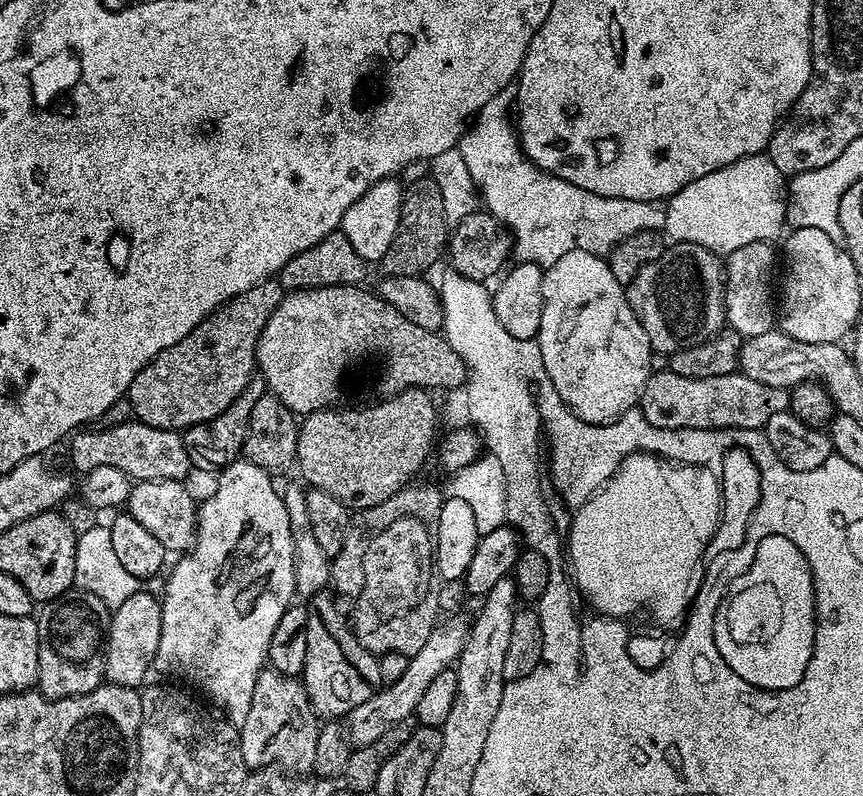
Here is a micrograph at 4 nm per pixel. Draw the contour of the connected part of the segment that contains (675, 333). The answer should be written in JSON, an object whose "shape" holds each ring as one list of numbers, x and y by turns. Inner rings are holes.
{"shape":[[677,244,665,247,664,252,654,262,642,266,638,274,626,286,628,302,637,315,650,340,653,353,671,354,698,346,715,336,725,327,724,318,724,285,726,283,726,268,717,253,706,250,706,246,693,244]]}

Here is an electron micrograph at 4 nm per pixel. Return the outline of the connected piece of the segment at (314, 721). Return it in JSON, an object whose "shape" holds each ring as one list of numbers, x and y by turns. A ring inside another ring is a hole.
{"shape":[[265,666,254,682,254,699,250,714,240,730,240,749,245,765,256,769,279,764,292,774,312,772,314,750,318,742,321,721,318,719,303,683,295,676,287,676]]}

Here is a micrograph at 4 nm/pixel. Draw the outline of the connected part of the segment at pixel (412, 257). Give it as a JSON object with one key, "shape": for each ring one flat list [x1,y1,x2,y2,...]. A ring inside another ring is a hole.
{"shape":[[425,176,407,185,397,231,402,236,398,238,388,256,388,266,394,266,394,272,400,276,423,275,424,271,439,263,436,252,447,251,450,224,445,218,441,188,431,176]]}

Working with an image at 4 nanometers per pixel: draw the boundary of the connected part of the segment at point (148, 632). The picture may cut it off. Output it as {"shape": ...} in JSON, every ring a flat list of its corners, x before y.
{"shape":[[147,590,130,594,122,606,111,613,104,649,104,680,109,684,139,689,140,683,153,671,154,654,158,654,158,638,162,638,160,600]]}

